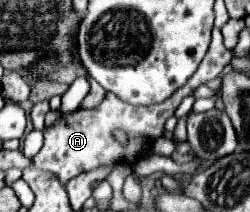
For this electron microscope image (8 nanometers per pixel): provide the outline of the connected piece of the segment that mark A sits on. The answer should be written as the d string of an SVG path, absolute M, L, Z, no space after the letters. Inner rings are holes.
M214 27L212 29L212 43L210 43L208 53L202 59L198 71L172 97L168 97L162 103L150 105L150 107L136 107L136 105L124 103L116 95L108 93L108 97L96 109L90 109L90 111L78 109L70 115L60 115L60 119L56 121L54 127L44 129L44 147L40 149L40 153L36 157L32 157L34 167L38 167L42 171L50 171L50 173L58 175L62 183L68 183L72 177L76 177L84 171L92 171L92 169L102 167L102 165L112 165L120 159L134 163L138 153L142 149L146 149L150 145L150 141L158 139L162 135L166 119L174 115L174 111L178 109L182 99L192 95L198 85L210 83L212 79L222 75L222 71L226 69L226 65L230 63L232 57L234 57L234 51L224 47L222 33L218 27ZM114 129L122 129L128 133L128 145L126 147L122 147L118 141L114 141L114 137L112 137Z

